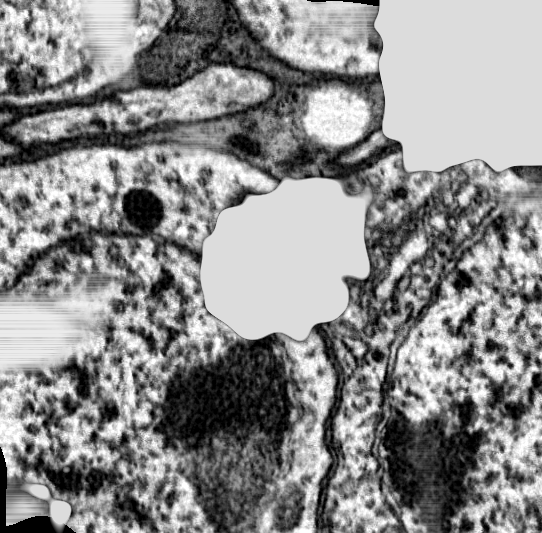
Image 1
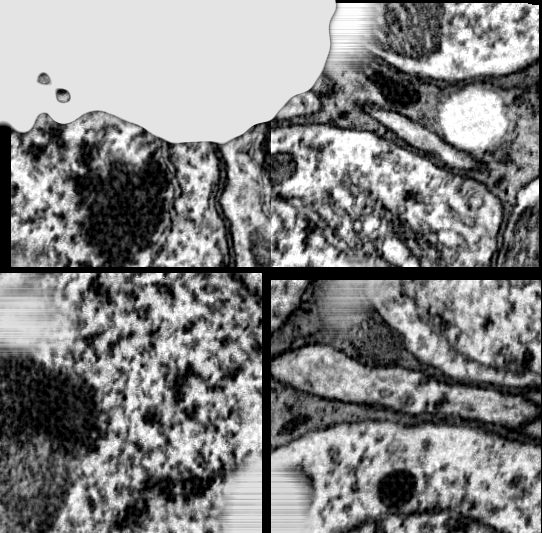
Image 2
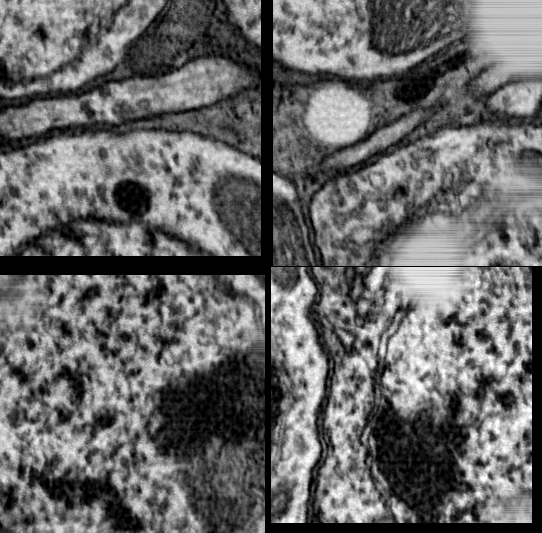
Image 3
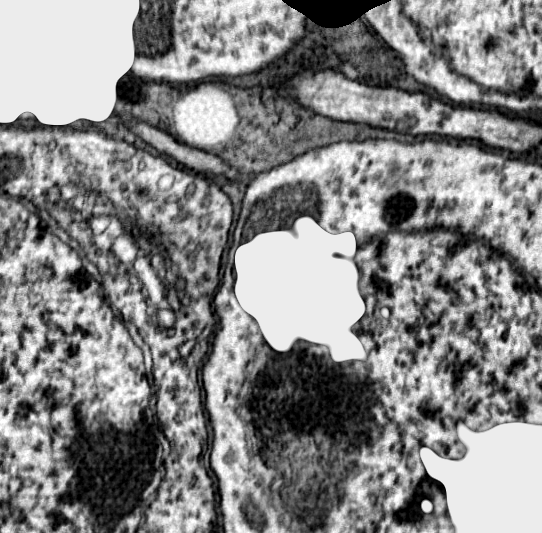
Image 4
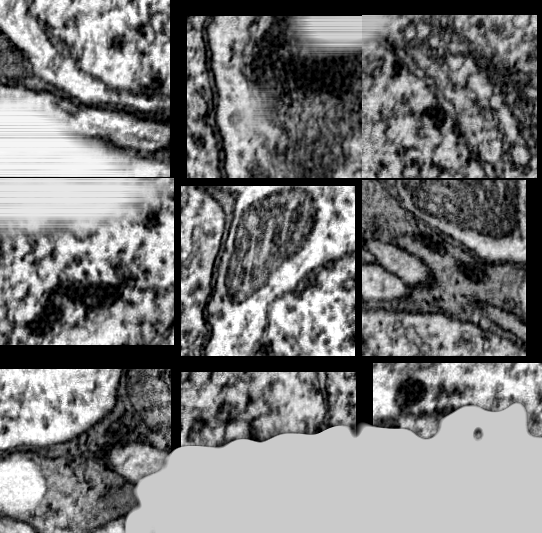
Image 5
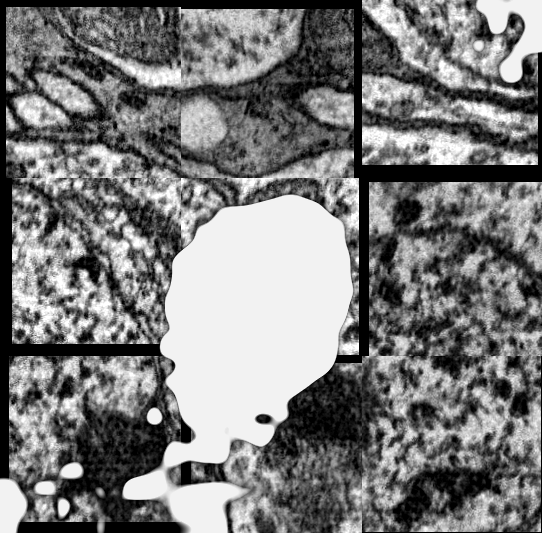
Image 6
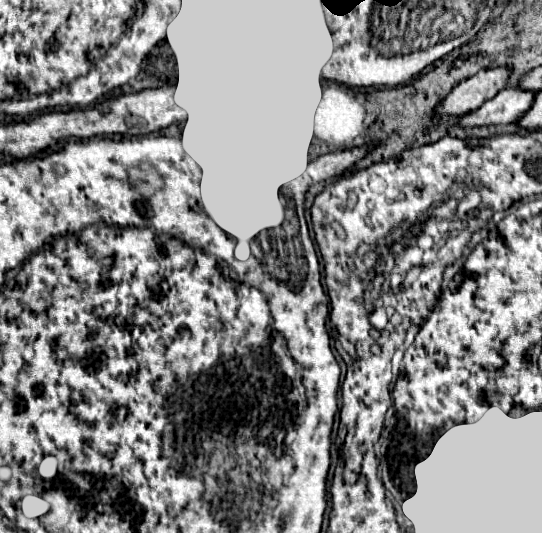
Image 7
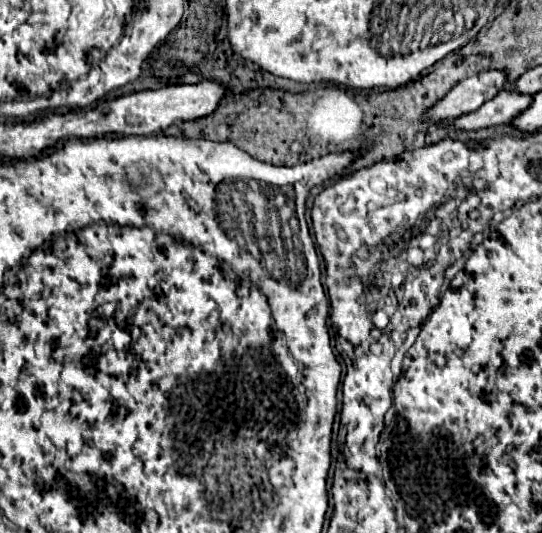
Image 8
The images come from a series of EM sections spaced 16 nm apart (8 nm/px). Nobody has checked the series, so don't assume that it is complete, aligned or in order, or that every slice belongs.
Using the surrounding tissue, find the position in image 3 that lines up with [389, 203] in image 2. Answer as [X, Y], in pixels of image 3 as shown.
[421, 200]

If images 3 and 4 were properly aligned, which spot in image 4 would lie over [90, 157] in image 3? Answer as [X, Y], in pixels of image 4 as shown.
[440, 168]

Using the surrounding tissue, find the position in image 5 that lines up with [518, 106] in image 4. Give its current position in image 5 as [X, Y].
[145, 105]

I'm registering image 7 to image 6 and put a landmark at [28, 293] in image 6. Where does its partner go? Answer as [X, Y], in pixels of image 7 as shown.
[524, 305]

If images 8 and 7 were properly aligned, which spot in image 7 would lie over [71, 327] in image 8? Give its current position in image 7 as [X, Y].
[71, 327]

